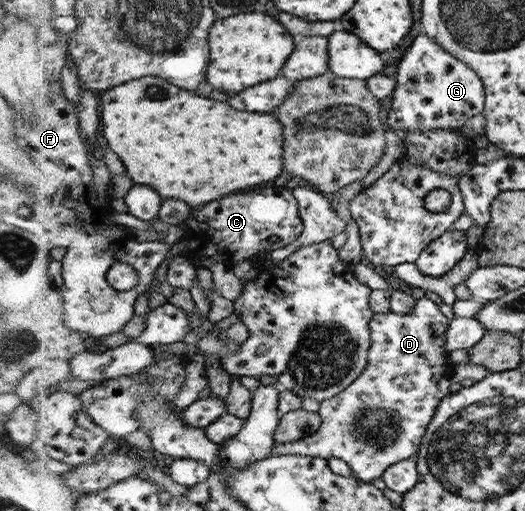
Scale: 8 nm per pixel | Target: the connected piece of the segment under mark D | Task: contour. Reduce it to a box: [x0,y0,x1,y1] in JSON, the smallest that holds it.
[273,297,456,482]

